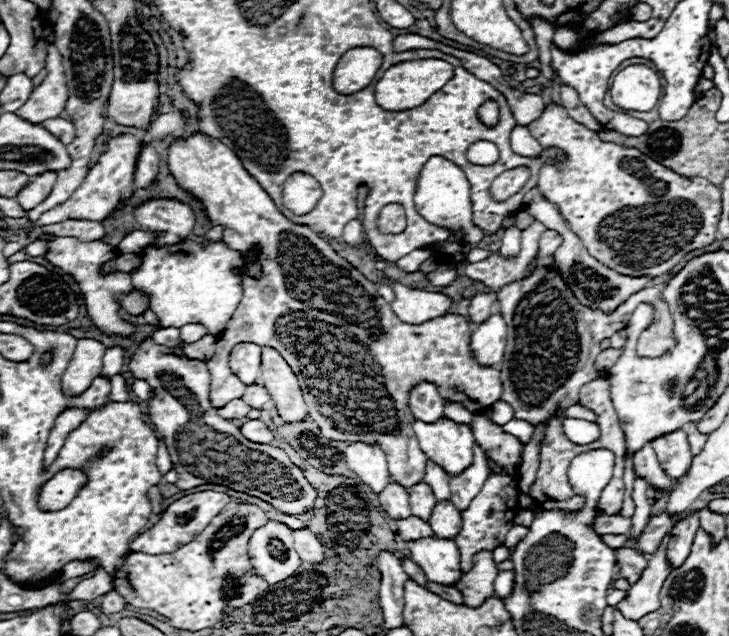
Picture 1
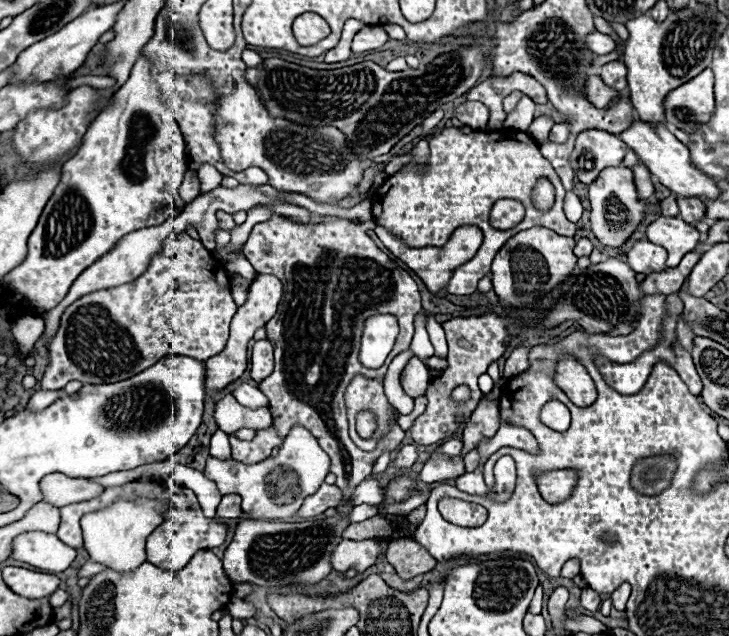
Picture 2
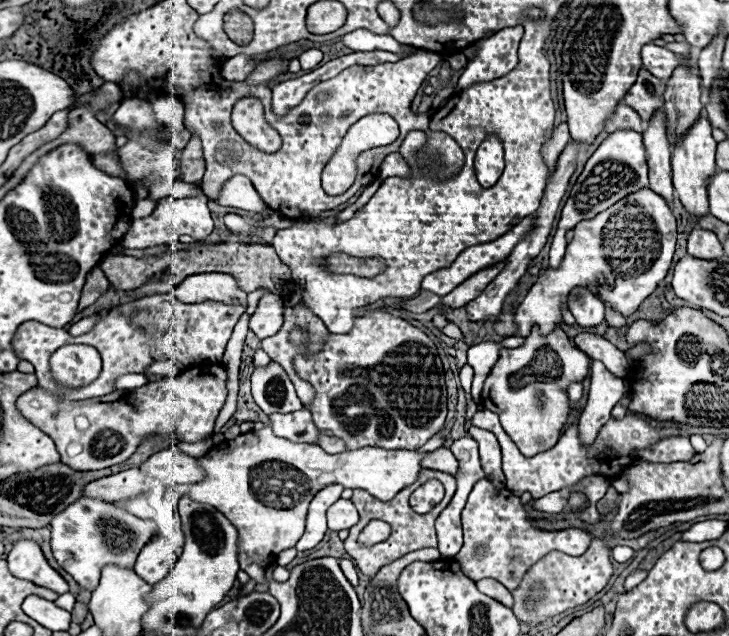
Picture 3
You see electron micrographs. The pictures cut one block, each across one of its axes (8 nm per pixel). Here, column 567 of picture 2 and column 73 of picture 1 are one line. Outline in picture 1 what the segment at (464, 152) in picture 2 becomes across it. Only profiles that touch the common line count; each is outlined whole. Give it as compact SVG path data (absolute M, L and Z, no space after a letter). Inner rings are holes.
M64 220L58 224L50 224L50 226L42 226L40 228L46 236L74 236L82 242L92 242L92 240L102 240L106 236L106 230L100 222L92 222L92 220Z

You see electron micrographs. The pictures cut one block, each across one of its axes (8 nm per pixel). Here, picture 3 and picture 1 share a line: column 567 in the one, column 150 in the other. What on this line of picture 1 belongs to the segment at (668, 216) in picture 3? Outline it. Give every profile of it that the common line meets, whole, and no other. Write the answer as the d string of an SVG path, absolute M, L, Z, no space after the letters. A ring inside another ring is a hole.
M184 240L174 246L146 248L142 252L142 266L134 268L130 276L134 288L150 296L150 310L156 314L160 328L202 324L208 334L216 336L242 300L240 278L230 270L234 264L240 264L240 254L222 242L202 248L196 240Z

